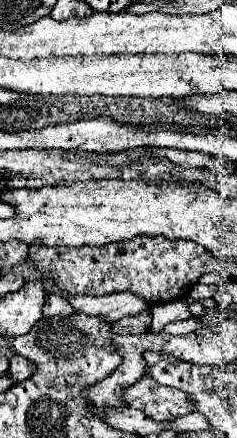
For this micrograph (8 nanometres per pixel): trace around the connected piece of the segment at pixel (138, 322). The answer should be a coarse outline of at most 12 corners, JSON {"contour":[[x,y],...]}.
{"contour":[[146,313],[111,324],[114,334],[141,334],[151,325]]}

